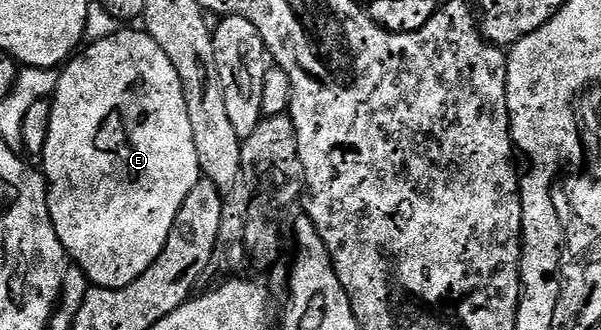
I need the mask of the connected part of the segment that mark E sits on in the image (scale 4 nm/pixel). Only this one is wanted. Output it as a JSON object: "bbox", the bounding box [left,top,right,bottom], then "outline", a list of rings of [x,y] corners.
{"bbox":[40,28,202,290],"outline":[[[122,28],[116,34],[109,34],[104,40],[90,42],[86,46],[88,47],[86,51],[83,49],[81,53],[65,63],[64,69],[58,75],[58,87],[52,95],[48,140],[40,156],[42,162],[40,169],[46,175],[48,187],[48,212],[52,216],[56,236],[60,236],[60,244],[66,250],[69,261],[85,274],[95,287],[103,286],[113,290],[132,284],[132,280],[148,272],[148,268],[156,260],[156,256],[160,256],[172,232],[172,224],[176,220],[176,212],[180,212],[180,204],[184,204],[188,192],[192,192],[192,188],[196,188],[196,184],[202,179],[200,160],[196,156],[196,140],[192,140],[192,124],[188,120],[188,104],[184,104],[180,76],[176,76],[176,68],[172,68],[172,60],[164,56],[156,40],[152,40],[149,34],[141,29],[138,29],[139,31],[130,29],[134,28]]]}

